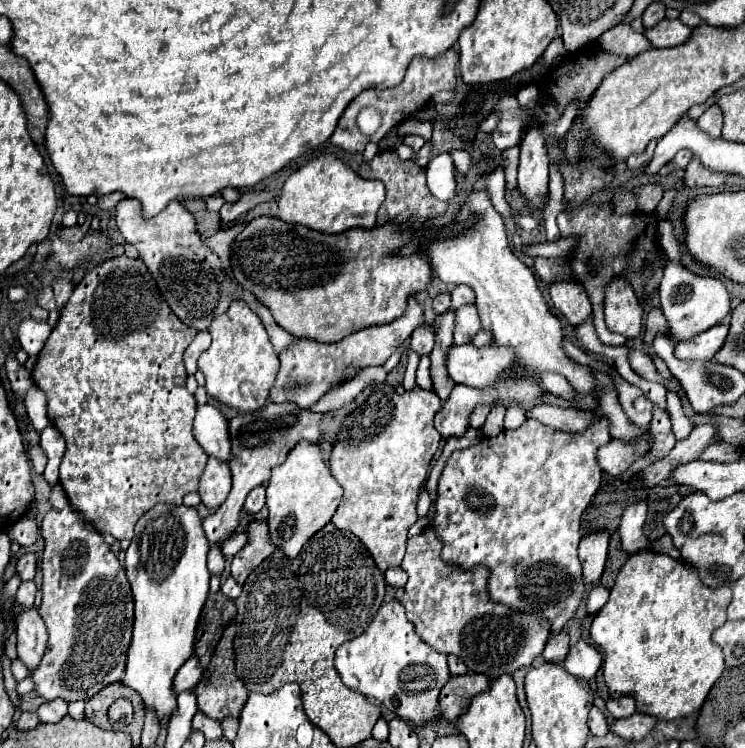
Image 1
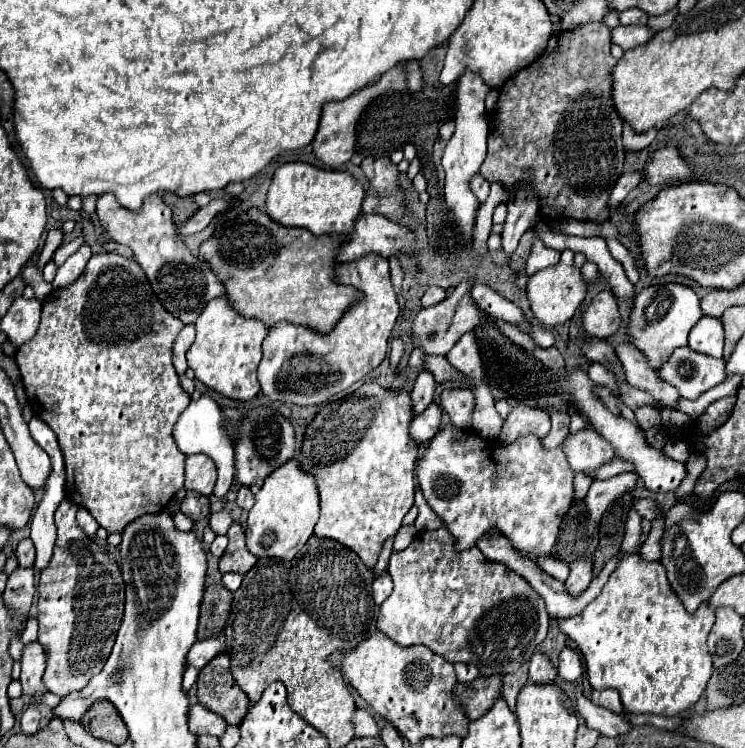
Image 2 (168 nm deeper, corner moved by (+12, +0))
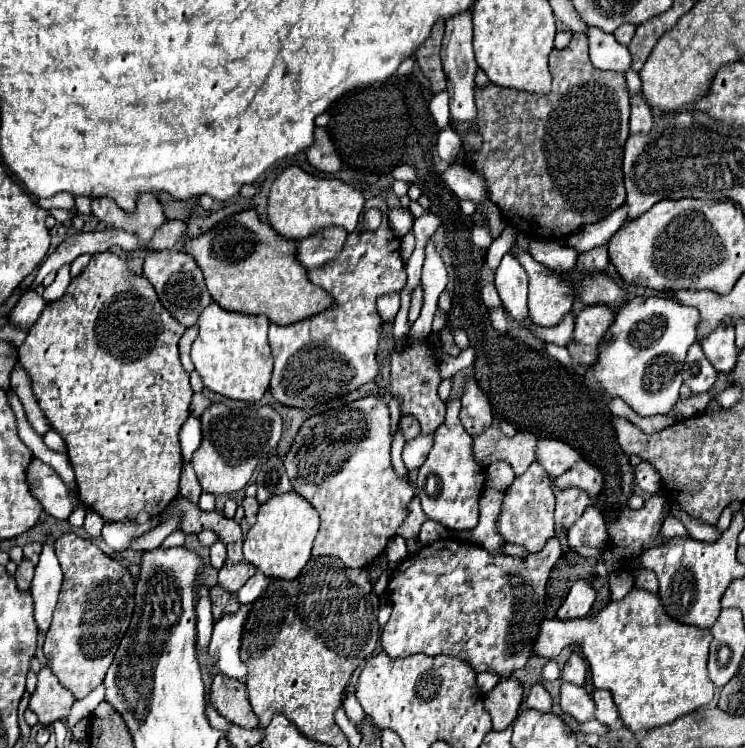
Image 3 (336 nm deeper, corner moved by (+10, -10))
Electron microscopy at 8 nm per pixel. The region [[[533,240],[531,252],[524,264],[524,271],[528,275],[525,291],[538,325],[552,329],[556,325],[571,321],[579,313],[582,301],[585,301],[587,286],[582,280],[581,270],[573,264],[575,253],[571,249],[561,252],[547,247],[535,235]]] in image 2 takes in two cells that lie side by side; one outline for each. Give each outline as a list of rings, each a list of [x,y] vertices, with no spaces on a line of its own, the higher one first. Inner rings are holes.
[[[534,235],[533,240],[531,252],[524,264],[524,271],[528,278],[544,268],[558,264],[561,256],[561,251],[547,247],[537,236]]]
[[[571,249],[562,250],[558,264],[534,273],[527,280],[525,291],[527,291],[531,310],[538,320],[538,325],[546,329],[571,321],[579,313],[582,301],[585,301],[587,286],[582,280],[581,270],[575,268],[573,264],[574,256],[575,253]]]

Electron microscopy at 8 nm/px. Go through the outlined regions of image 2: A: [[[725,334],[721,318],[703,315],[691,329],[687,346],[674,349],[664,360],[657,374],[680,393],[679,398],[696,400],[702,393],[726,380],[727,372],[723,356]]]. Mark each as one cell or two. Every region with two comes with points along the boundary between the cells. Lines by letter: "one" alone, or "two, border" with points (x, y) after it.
A: two, border (687, 346), (700, 353), (721, 358)

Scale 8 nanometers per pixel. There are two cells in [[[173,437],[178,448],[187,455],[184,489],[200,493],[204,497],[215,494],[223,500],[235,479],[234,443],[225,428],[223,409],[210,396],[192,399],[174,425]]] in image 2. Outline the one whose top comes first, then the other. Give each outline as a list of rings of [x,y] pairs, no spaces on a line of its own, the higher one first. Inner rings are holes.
[[[201,396],[200,399],[192,399],[181,413],[178,422],[173,427],[173,437],[178,448],[185,455],[202,453],[214,460],[217,467],[217,486],[215,495],[223,500],[227,495],[233,480],[235,479],[235,469],[233,464],[234,448],[233,441],[225,428],[225,417],[223,409],[210,396]]]
[[[192,454],[185,461],[185,483],[186,491],[194,491],[212,497],[216,492],[217,467],[214,460],[208,455]]]

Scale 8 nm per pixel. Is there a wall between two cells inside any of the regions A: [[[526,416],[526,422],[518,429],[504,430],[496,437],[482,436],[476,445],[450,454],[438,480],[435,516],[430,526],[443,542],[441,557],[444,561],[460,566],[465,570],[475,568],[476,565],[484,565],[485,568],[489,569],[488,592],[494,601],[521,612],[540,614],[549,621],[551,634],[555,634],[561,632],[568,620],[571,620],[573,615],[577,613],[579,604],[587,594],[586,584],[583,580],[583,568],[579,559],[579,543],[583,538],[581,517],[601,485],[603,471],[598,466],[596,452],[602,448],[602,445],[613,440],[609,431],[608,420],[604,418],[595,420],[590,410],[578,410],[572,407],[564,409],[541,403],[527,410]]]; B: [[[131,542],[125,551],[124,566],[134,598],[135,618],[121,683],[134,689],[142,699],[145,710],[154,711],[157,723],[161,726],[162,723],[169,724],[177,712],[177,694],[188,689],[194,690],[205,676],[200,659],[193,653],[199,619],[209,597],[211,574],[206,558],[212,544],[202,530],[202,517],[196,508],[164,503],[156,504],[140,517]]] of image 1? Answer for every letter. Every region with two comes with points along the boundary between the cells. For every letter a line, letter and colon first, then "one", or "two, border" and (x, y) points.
A: two, border (527, 418), (534, 418), (551, 428), (560, 429), (564, 432), (581, 431), (595, 420)
B: two, border (193, 656), (190, 656), (180, 666), (172, 679), (172, 688), (177, 693)

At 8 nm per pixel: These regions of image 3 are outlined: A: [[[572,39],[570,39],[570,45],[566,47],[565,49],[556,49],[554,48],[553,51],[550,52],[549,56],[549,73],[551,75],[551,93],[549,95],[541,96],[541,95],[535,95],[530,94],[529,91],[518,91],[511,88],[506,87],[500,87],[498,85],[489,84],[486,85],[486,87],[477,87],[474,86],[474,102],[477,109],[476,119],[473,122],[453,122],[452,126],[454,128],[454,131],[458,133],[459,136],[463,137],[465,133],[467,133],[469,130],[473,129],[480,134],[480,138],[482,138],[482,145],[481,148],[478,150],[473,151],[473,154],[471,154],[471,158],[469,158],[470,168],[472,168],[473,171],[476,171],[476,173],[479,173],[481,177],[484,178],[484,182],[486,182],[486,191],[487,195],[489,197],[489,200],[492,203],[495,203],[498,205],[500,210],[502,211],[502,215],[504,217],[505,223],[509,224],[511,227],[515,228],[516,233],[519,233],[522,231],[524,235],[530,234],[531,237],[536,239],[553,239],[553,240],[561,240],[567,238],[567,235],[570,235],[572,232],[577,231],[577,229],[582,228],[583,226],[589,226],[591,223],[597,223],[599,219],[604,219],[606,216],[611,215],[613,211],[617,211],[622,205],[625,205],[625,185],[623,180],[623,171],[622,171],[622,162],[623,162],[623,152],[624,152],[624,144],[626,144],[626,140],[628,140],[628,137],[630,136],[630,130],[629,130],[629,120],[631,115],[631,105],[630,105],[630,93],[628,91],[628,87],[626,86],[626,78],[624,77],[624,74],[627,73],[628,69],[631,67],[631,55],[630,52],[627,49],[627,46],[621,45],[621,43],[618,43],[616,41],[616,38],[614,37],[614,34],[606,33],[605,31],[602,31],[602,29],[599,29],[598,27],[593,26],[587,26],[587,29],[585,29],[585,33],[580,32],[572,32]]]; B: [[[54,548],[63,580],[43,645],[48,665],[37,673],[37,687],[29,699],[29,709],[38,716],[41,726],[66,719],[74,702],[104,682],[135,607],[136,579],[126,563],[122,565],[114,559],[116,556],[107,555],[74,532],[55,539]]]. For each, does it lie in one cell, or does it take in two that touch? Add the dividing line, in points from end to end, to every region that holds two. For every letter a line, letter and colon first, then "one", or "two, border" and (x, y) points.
A: two, border (585, 33), (589, 60), (597, 68), (616, 70), (623, 74)
B: two, border (47, 665), (59, 682), (77, 699)

